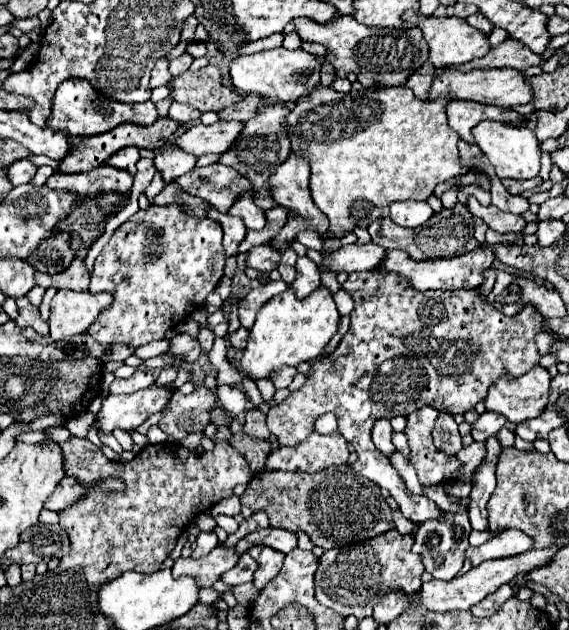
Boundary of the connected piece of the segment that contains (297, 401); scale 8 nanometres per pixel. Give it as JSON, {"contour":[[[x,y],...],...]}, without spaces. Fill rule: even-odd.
{"contour":[[[360,271],[348,275],[348,281],[342,285],[344,291],[354,299],[354,311],[350,313],[350,329],[338,343],[336,351],[322,357],[312,365],[308,373],[308,381],[298,391],[292,391],[282,405],[270,409],[267,414],[267,427],[274,434],[279,446],[296,447],[308,438],[314,430],[314,423],[324,413],[334,413],[338,417],[338,431],[344,435],[348,443],[354,445],[358,453],[358,461],[352,469],[376,485],[390,491],[396,499],[402,515],[412,523],[424,523],[428,519],[440,519],[444,511],[424,495],[412,493],[404,479],[398,475],[394,465],[386,455],[382,455],[370,439],[370,431],[380,417],[392,415],[408,415],[414,409],[430,405],[440,413],[462,415],[478,401],[484,399],[488,385],[496,381],[500,375],[522,375],[530,371],[538,363],[538,347],[536,335],[548,329],[550,319],[544,319],[532,305],[522,307],[514,317],[506,317],[500,309],[486,303],[478,289],[460,289],[460,291],[440,291],[440,293],[416,293],[408,281],[400,281],[400,277],[388,277],[388,281],[380,281],[372,271]]]}

